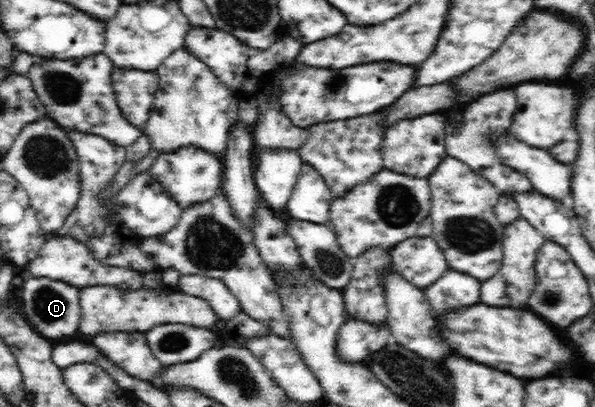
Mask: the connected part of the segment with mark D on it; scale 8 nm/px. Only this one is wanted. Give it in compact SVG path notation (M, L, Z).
M28 277L19 291L19 311L39 335L58 341L67 341L68 337L77 331L81 321L79 291L80 288L63 281L55 281L46 277Z

